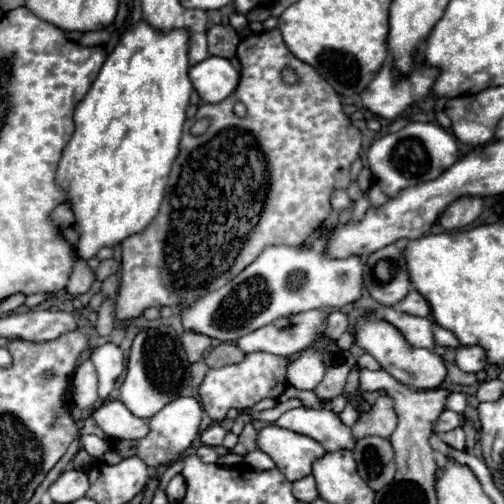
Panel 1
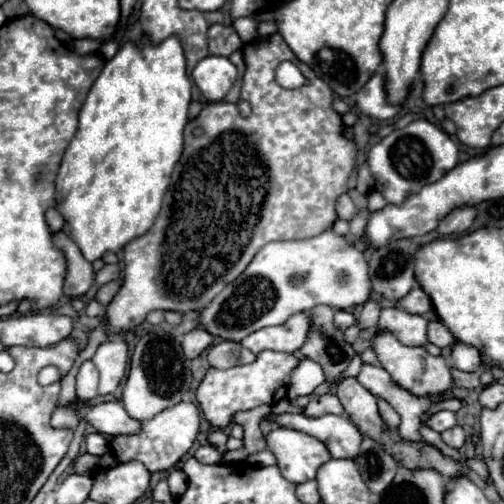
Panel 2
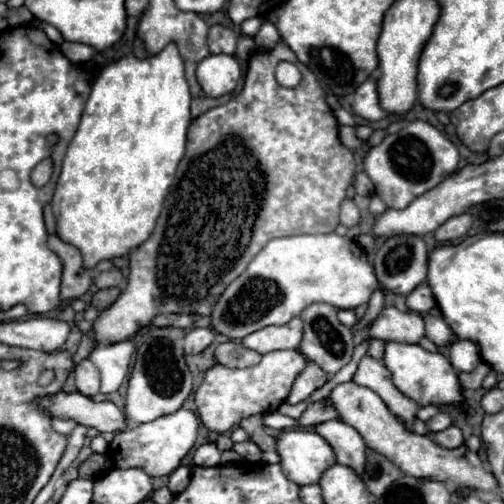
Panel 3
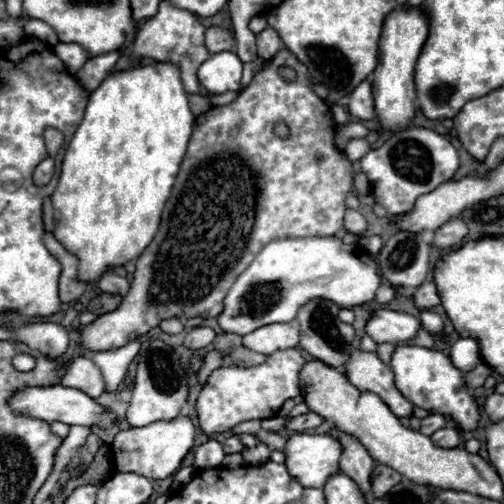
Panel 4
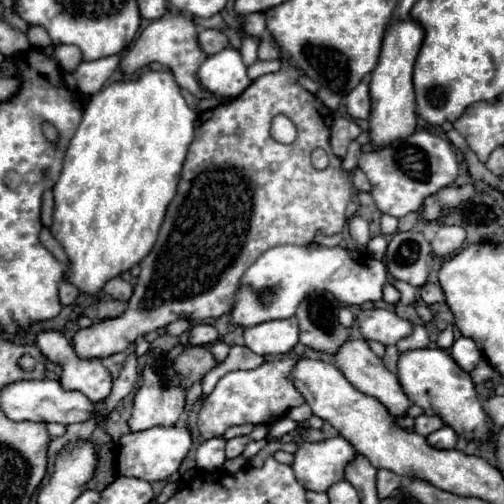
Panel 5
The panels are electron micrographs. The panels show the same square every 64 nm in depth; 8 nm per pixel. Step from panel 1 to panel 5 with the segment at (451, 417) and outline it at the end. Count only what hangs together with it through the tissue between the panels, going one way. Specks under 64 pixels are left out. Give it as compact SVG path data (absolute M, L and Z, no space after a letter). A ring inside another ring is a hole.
M420 414L416 418L416 424L414 424L414 430L422 436L428 436L432 432L436 432L438 428L442 428L444 422L440 420L440 416L426 416L426 414Z

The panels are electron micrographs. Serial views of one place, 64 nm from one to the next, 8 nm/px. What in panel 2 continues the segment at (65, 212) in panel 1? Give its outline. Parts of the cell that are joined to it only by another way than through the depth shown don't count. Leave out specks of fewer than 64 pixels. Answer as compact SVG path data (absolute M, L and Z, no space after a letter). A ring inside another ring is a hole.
M50 208L50 210L46 212L46 224L48 224L50 232L52 232L52 234L56 234L56 232L60 232L60 228L62 228L64 220L62 220L62 216L60 216L54 208Z

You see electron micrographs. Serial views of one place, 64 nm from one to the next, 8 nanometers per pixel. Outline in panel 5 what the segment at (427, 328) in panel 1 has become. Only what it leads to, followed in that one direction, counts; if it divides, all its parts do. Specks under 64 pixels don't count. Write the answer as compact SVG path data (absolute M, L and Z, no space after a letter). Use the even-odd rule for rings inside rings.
M384 308L362 310L356 318L360 334L366 340L378 340L382 344L396 344L398 340L412 334L412 324L398 318L394 312Z

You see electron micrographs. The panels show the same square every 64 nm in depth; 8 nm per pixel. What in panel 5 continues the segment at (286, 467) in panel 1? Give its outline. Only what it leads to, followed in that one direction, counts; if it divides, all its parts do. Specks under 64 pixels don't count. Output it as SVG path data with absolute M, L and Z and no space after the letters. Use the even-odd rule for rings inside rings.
M342 436L314 444L304 440L294 454L292 470L306 490L328 492L330 486L344 480L344 470L354 458L354 446Z

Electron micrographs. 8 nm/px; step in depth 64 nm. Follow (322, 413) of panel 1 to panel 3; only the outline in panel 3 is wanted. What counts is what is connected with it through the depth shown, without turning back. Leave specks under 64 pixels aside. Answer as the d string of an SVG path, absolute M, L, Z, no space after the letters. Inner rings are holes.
M270 412L270 414L264 416L264 426L276 428L276 430L288 430L288 428L296 426L296 420L288 418L288 416L280 414L280 412ZM340 420L322 422L316 426L316 432L330 442L336 452L336 460L342 466L352 468L358 476L364 474L366 468L366 444L362 436L348 424Z

